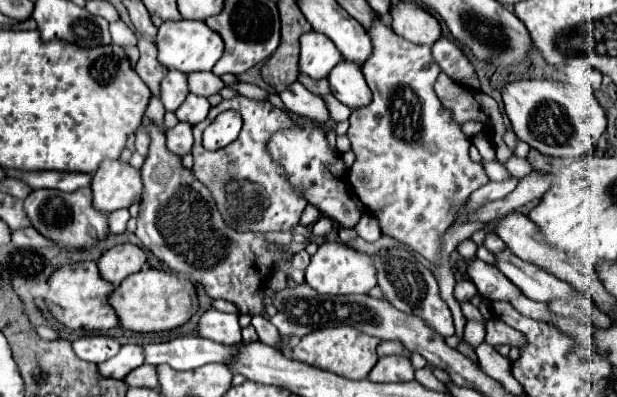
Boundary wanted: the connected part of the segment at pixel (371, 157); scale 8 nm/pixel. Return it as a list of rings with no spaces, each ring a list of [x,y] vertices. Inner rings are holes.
[[[373,18],[367,34],[373,42],[373,52],[363,66],[363,74],[373,92],[373,100],[363,108],[355,108],[349,118],[351,126],[347,136],[351,140],[351,150],[355,152],[349,182],[365,208],[379,220],[379,226],[385,234],[405,242],[425,260],[437,264],[441,254],[441,236],[453,224],[457,206],[463,204],[471,192],[485,186],[489,178],[483,170],[483,164],[469,158],[471,138],[463,134],[461,124],[457,124],[453,114],[443,108],[433,90],[441,68],[433,60],[431,48],[397,36],[381,18]]]

